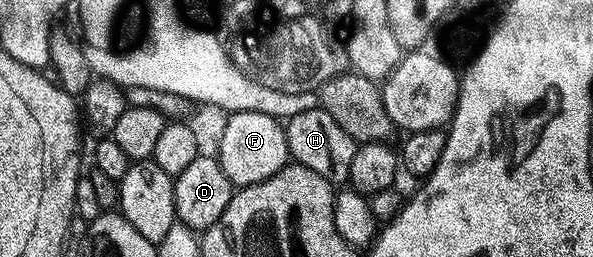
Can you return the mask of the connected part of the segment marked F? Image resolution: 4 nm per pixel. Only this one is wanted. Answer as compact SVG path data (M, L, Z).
M232 113L227 130L223 130L215 159L221 164L223 174L227 174L235 186L258 184L271 178L291 160L282 121L263 113Z

